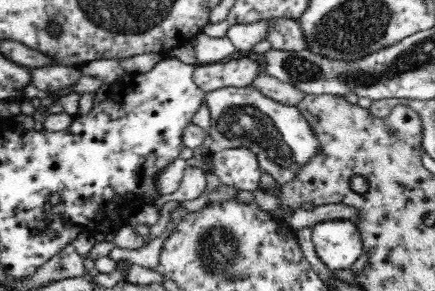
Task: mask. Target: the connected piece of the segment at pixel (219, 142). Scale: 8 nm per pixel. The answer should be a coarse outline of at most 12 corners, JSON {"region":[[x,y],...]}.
{"region":[[206,93],[212,151],[248,147],[279,186],[321,151],[297,106]]}

